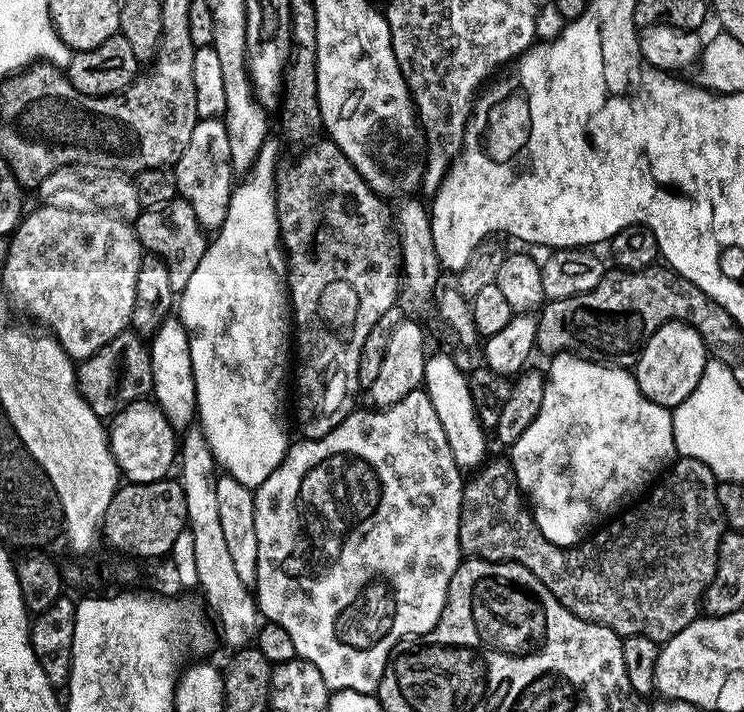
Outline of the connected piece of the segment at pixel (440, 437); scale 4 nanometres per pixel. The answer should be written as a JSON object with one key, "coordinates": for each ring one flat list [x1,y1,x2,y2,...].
{"coordinates":[[417,390,406,394,406,398,402,398,397,404,389,408,367,410,368,412,360,411,361,410,352,411,337,428,330,430,330,434,326,434,322,438,318,438,317,440,301,439,299,441,300,444,293,443,284,456,283,462,274,470,274,474,270,474,270,478,266,478,266,482,262,482,259,488,255,489,254,534,258,534,258,562,256,563,254,599,258,605,259,615,263,617,267,623,282,626,282,630,286,630,286,634,290,634,290,638,294,641,294,650,296,651,297,657,306,662,310,662,314,666,318,666,318,674,322,674,322,678,327,682,329,689,342,692,354,690,355,692,372,694,379,689,380,679,388,665,388,656,395,650,397,644,402,640,426,634,438,622,438,618,442,614,444,603,448,597,450,578,454,578,454,570,458,570,462,559,462,553,460,551,460,507,462,506,462,498,464,497,465,481,463,479,460,480,462,469,454,462,454,454,450,450,450,442,446,438,446,430,442,426,442,422,438,422,438,414,430,402,427,391]]}

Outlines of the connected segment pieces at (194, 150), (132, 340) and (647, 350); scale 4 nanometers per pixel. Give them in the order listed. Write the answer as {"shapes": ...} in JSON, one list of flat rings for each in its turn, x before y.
{"shapes":[[[197,119,194,134,190,134,190,146,186,146,176,161,174,171,179,199,185,200,192,207,201,228,219,230,224,225,234,187,230,142,223,119]],[[131,330,118,334,95,354,79,361,76,387,80,389,80,397,88,403,90,410,94,410,96,416,115,416,133,400,147,397,152,392,152,354,149,345]],[[683,320,663,324,650,339,644,341,637,356,640,357,636,360,634,375,642,394,650,402,669,410,675,410,683,400,690,398,710,359,708,347,698,330]]]}

